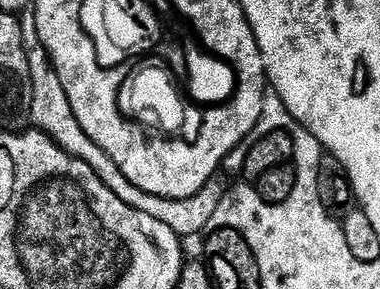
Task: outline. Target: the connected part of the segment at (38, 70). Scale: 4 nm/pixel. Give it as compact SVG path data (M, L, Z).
M34 52L34 64L29 66L30 76L30 102L28 110L34 118L33 124L39 131L45 133L54 144L62 148L67 154L84 162L100 178L102 184L110 190L131 210L146 215L147 219L164 222L180 238L196 236L202 233L215 221L217 210L221 206L222 192L226 189L225 183L221 183L219 177L209 178L203 188L193 195L183 198L168 200L165 195L153 195L151 192L138 189L115 164L114 160L107 156L106 152L96 146L84 133L79 120L72 112L71 103L64 93L63 84L59 80L52 63L42 64L42 56Z

